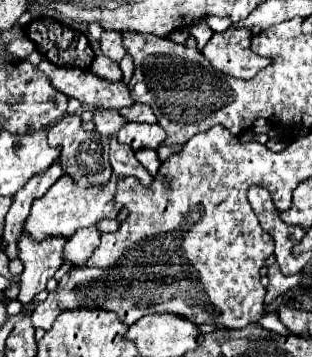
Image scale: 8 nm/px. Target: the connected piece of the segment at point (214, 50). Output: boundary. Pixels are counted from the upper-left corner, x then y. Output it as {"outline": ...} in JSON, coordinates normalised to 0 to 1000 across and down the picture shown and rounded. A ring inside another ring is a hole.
{"outline":[[[740,70],[715,92],[683,92],[651,132],[651,154],[708,204],[760,221],[804,221],[869,176],[862,160],[804,143],[804,104],[804,87]]]}

